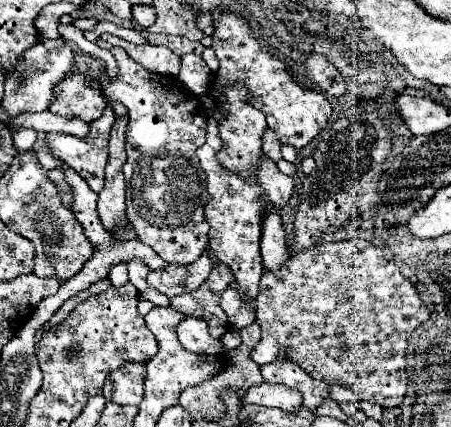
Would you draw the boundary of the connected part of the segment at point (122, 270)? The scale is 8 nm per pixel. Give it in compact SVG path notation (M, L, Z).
M121 263L114 266L110 273L110 281L114 287L123 286L126 282L128 282L128 271L127 264Z

